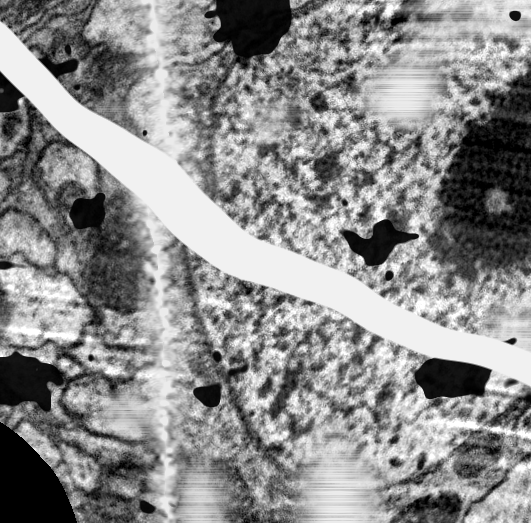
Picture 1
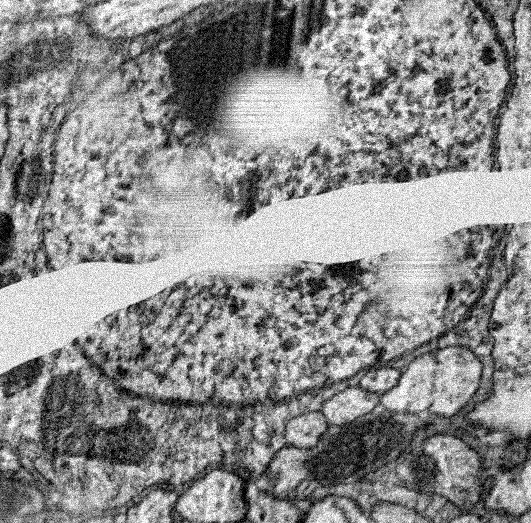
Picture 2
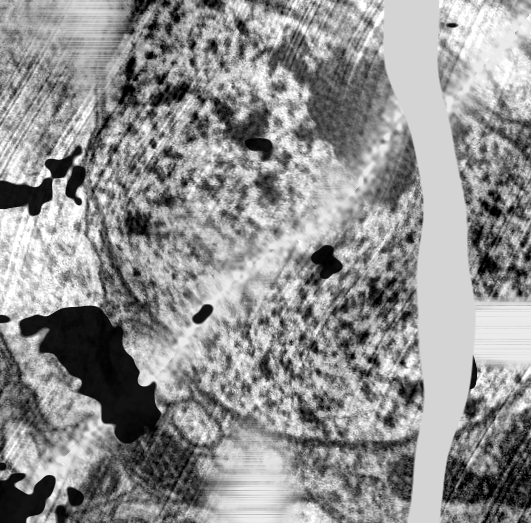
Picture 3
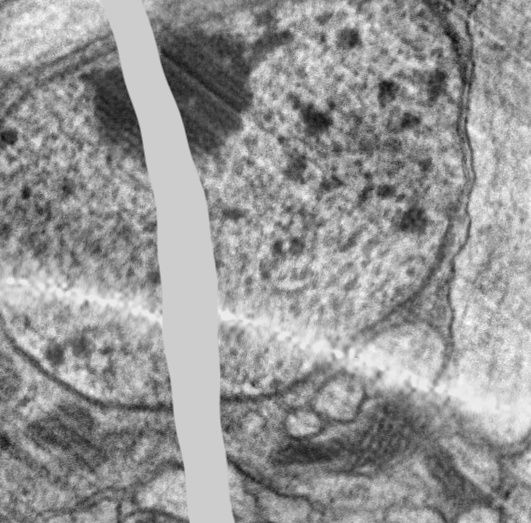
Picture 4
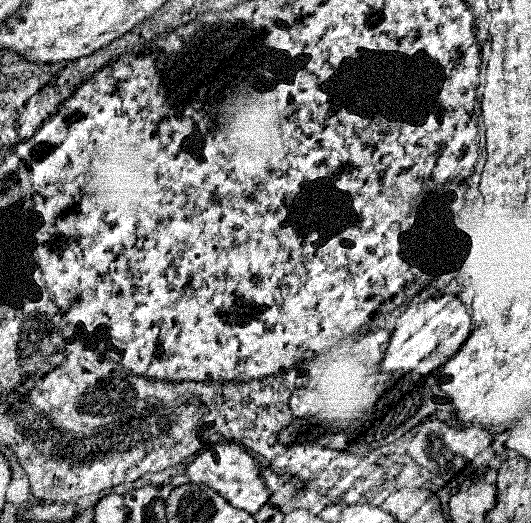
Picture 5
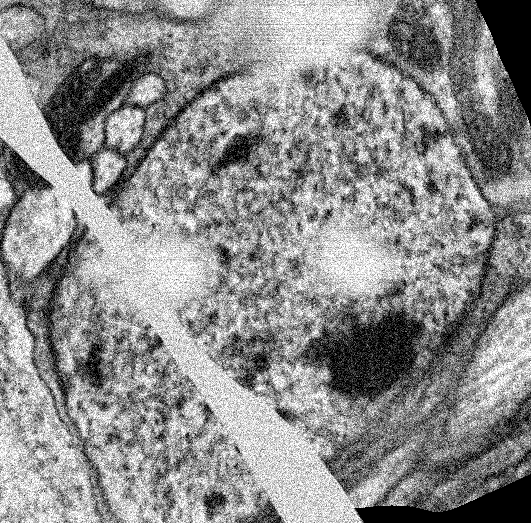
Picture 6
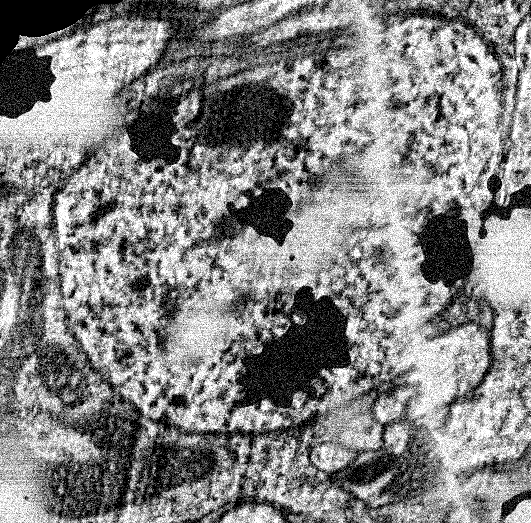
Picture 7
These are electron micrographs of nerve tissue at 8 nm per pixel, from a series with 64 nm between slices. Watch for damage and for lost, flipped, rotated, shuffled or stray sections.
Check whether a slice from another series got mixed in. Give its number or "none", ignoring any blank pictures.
none

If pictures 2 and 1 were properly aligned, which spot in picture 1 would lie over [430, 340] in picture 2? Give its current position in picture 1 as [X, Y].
[212, 121]

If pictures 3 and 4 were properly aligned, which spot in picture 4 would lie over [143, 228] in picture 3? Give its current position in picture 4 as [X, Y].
[404, 225]

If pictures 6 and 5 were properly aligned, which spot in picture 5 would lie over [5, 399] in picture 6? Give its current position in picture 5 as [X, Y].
[526, 193]

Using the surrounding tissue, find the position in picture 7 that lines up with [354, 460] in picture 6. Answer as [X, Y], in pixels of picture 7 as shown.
[313, 30]

